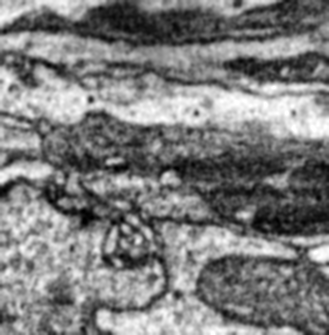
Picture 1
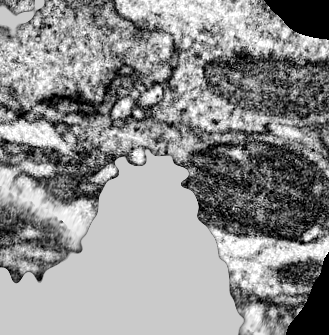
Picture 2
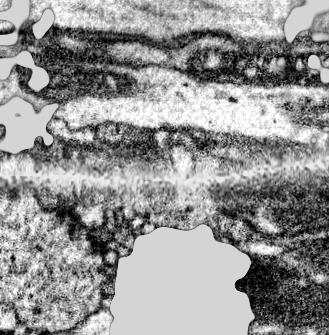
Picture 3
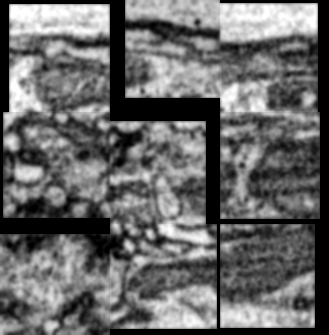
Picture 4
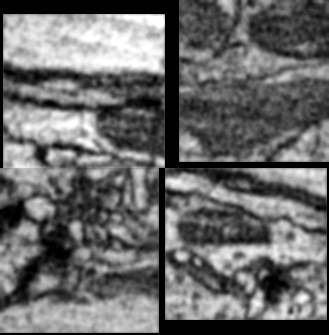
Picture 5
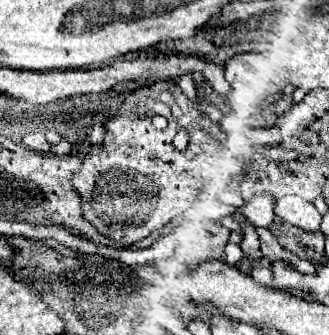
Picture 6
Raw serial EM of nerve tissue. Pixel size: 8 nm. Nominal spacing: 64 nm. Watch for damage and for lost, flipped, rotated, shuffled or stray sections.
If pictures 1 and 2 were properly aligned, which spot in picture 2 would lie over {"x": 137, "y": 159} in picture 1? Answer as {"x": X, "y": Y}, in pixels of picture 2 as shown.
{"x": 107, "y": 170}

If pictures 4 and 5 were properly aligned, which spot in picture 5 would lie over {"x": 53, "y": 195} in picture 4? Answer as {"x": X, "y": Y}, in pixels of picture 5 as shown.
{"x": 13, "y": 190}

